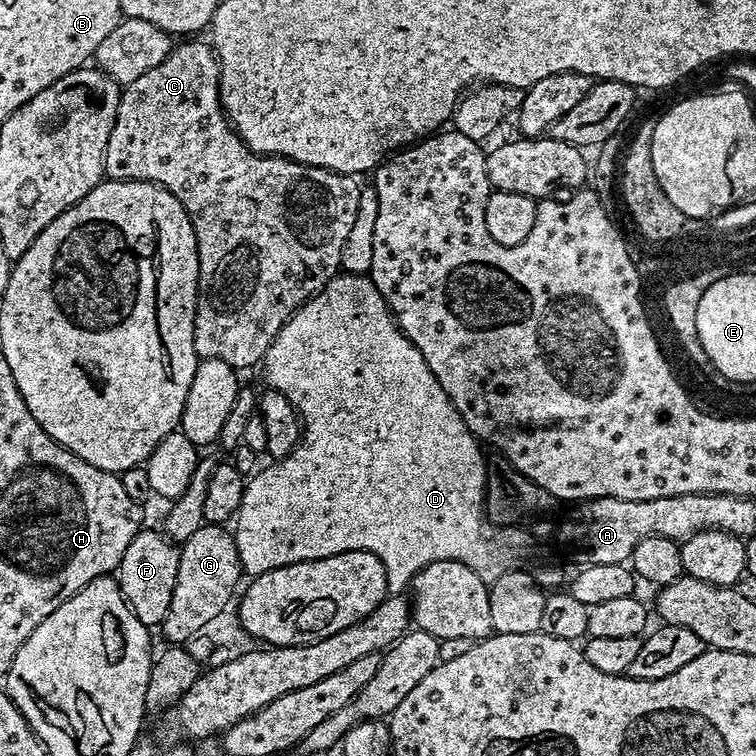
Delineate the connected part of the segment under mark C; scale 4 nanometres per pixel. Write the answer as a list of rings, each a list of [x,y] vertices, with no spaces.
[[[192,38],[169,51],[162,62],[158,62],[142,78],[130,82],[120,93],[120,105],[114,122],[114,130],[110,130],[110,142],[106,146],[104,174],[109,180],[141,180],[162,186],[186,210],[192,223],[196,249],[198,250],[198,282],[196,283],[196,317],[194,318],[194,350],[200,360],[218,358],[218,362],[226,362],[237,370],[248,368],[251,364],[259,365],[264,359],[270,342],[282,330],[282,326],[302,307],[309,298],[324,289],[325,284],[341,271],[340,259],[342,246],[346,246],[346,237],[354,227],[354,217],[358,214],[358,198],[361,181],[356,176],[347,176],[344,172],[331,172],[325,168],[315,168],[287,160],[284,156],[262,156],[250,150],[243,138],[236,133],[228,120],[224,107],[220,104],[220,63],[211,43],[199,44],[199,39]]]

